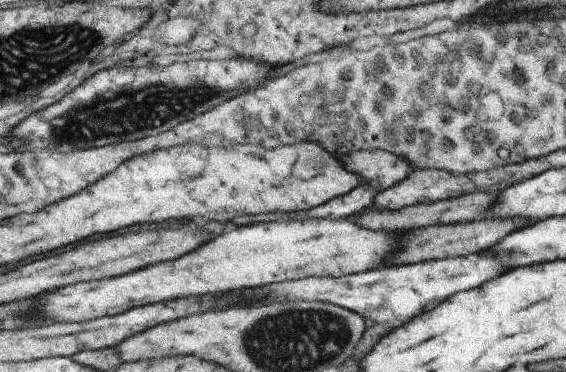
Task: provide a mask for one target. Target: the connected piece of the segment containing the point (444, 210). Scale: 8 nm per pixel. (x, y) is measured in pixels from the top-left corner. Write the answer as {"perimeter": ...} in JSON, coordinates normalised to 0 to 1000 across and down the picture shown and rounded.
{"perimeter":[[[829,519],[829,524],[811,524],[804,535],[783,535],[783,540],[765,540],[751,551],[733,551],[733,556],[716,556],[705,567],[670,567],[670,562],[638,562],[631,573],[631,605],[645,610],[652,621],[726,621],[737,610],[758,610],[758,605],[793,605],[793,599],[814,599],[814,594],[832,594],[843,589],[846,578],[857,573],[864,546],[871,540],[871,522]]]}

